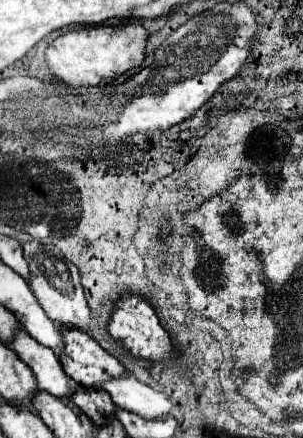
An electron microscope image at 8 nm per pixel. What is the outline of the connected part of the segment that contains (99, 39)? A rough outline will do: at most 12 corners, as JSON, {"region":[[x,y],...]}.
{"region":[[75,28],[47,48],[71,88],[113,82],[143,64],[149,32]]}

